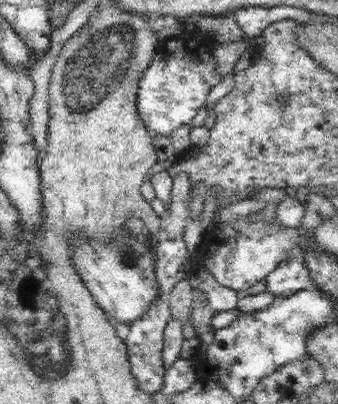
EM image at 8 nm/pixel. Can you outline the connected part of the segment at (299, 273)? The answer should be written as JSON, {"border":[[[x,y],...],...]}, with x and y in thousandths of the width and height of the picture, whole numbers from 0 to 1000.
{"border":[[[882,634],[834,653],[787,686],[787,725],[828,748],[852,733],[905,715],[914,693],[914,663],[899,634]]]}

